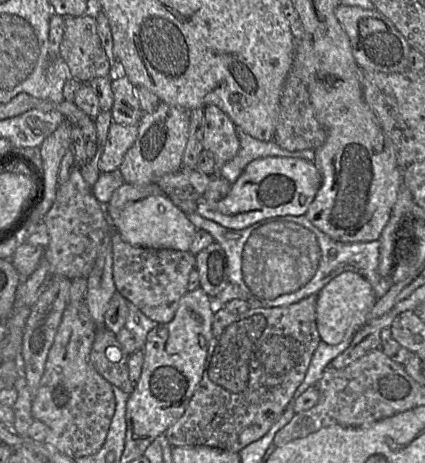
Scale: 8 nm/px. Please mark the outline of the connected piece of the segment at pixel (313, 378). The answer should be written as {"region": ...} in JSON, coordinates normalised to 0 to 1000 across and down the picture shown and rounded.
{"region":[[[828,728],[814,730],[795,745],[772,745],[758,737],[751,741],[736,762],[718,816],[692,849],[692,864],[725,838],[744,836],[779,780],[816,754],[826,732]]]}

